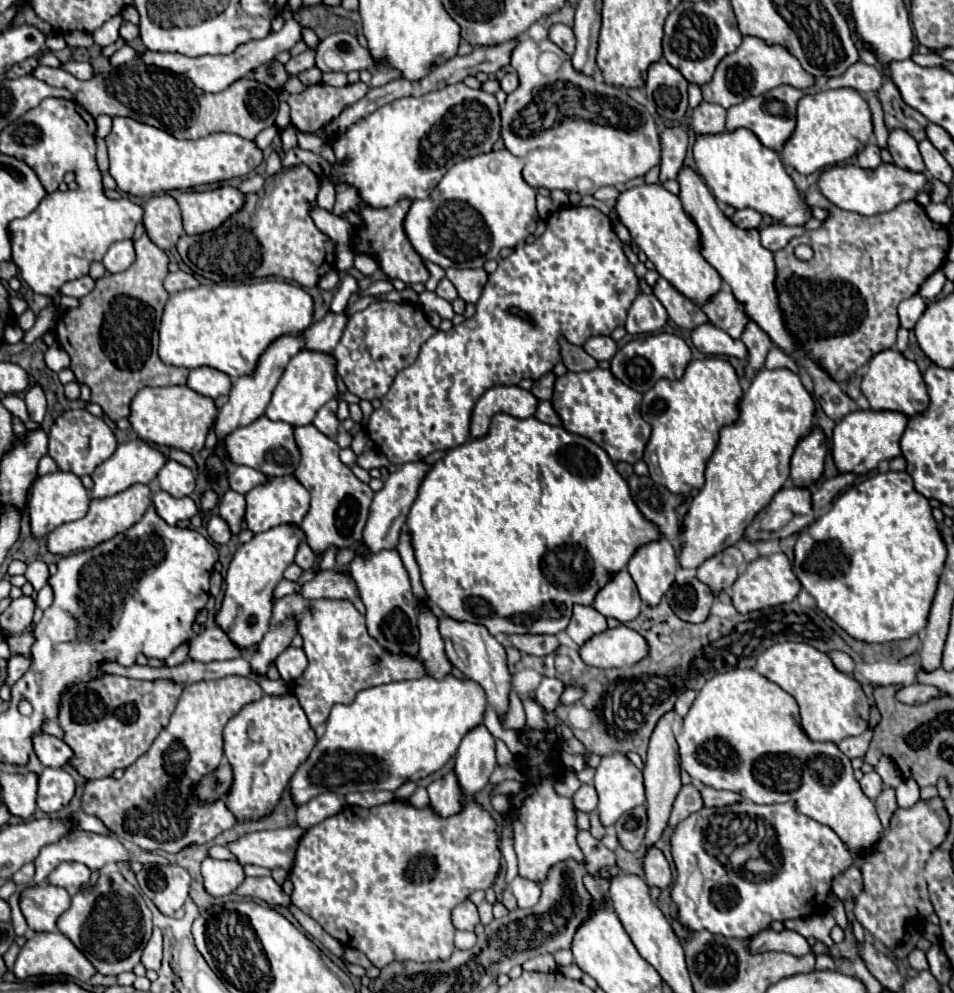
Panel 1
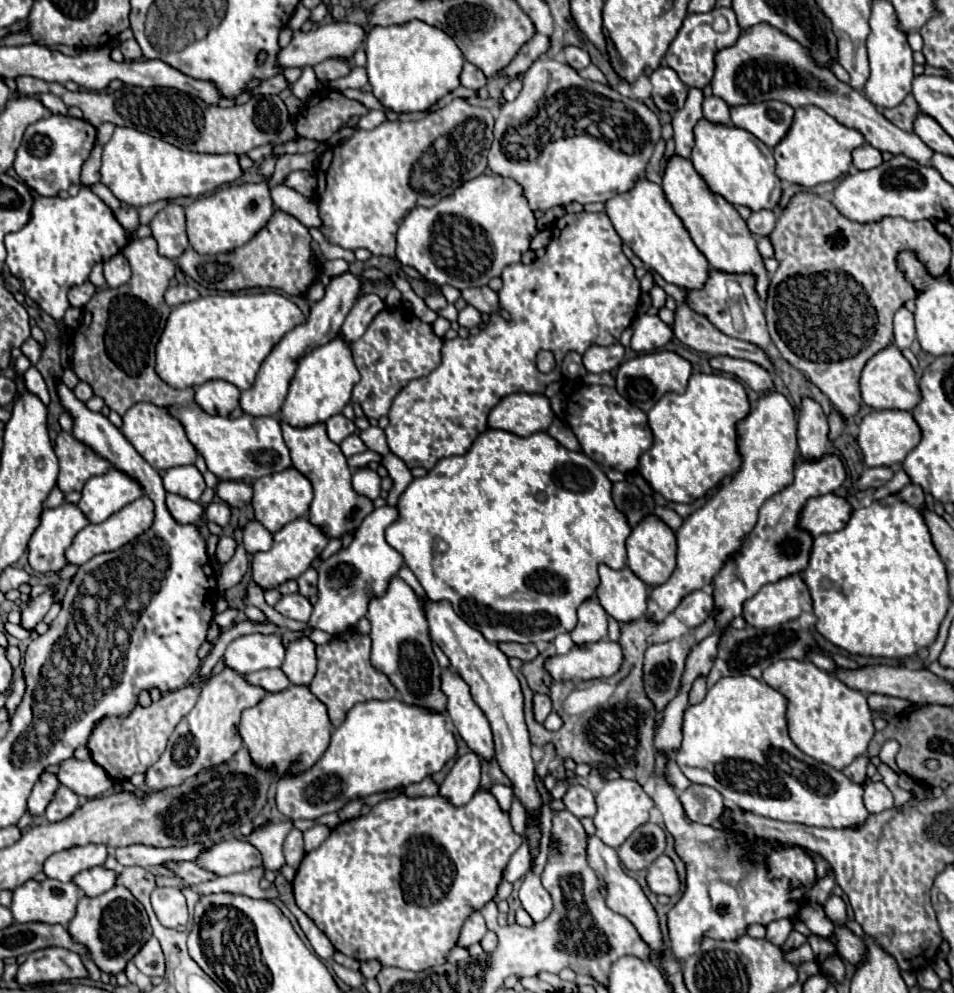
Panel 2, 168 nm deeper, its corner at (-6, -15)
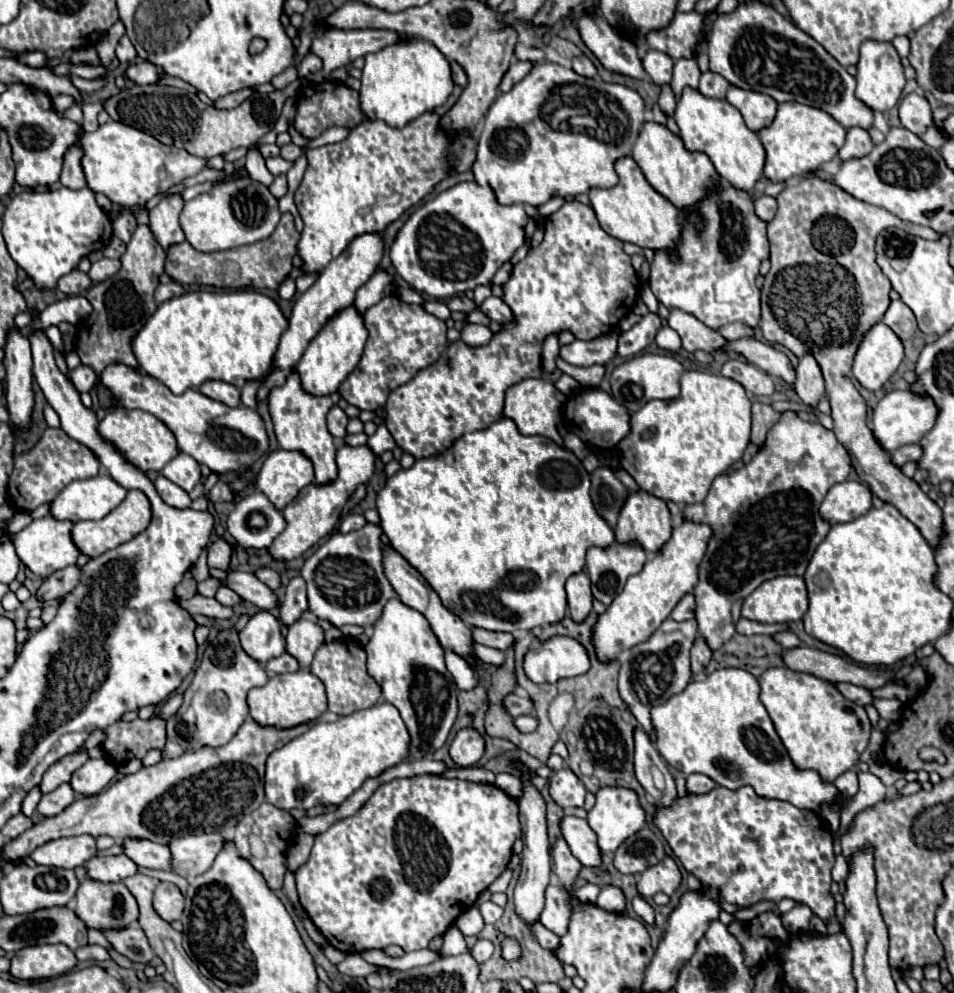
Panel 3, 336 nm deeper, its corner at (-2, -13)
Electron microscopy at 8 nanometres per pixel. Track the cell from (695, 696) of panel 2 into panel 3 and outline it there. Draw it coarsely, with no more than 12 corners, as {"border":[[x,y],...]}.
{"border":[[697,636],[691,648],[693,674],[705,670],[711,648]]}

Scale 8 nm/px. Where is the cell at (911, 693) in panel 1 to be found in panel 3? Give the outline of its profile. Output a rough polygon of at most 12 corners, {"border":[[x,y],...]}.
{"border":[[845,682],[833,684],[847,700],[865,706],[873,702],[869,690]]}

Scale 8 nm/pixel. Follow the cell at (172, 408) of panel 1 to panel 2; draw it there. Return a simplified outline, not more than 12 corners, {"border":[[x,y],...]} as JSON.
{"border":[[139,402],[121,432],[157,470],[195,464],[183,424]]}

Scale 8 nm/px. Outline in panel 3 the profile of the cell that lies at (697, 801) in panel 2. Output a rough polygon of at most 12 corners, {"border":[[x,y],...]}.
{"border":[[705,774],[687,776],[687,792],[705,794],[717,784]]}

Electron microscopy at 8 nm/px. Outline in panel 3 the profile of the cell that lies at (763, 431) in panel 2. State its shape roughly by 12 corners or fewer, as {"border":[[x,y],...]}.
{"border":[[683,522],[591,630],[613,662],[645,642],[697,582],[711,538]]}

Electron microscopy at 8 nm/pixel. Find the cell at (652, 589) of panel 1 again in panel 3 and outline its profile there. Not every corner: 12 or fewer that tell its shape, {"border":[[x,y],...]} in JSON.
{"border":[[637,490],[619,512],[617,542],[657,552],[671,536],[665,500]]}

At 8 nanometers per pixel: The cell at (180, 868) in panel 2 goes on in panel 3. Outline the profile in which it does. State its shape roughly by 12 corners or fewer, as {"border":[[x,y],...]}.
{"border":[[125,838],[123,854],[137,866],[171,870],[163,844]]}

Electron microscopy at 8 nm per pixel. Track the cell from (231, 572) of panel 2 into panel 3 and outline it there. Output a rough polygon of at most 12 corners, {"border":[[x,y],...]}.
{"border":[[217,578],[197,584],[197,592],[201,596],[215,596],[219,590]]}

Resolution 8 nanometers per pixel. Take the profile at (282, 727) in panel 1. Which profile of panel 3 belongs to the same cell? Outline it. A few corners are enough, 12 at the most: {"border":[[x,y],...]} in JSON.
{"border":[[309,670],[251,688],[251,718],[283,728],[327,712]]}

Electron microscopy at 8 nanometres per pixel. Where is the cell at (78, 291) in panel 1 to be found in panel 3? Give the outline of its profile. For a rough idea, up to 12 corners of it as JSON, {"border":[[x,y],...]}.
{"border":[[75,268],[59,278],[57,288],[67,296],[85,294],[91,278]]}

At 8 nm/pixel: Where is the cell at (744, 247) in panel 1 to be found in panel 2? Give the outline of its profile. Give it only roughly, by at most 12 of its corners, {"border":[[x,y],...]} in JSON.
{"border":[[673,156],[663,190],[711,268],[769,272],[745,220]]}

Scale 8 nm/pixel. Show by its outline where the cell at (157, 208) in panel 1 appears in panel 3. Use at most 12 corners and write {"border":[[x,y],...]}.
{"border":[[181,194],[161,200],[149,212],[149,228],[163,248],[179,244]]}

